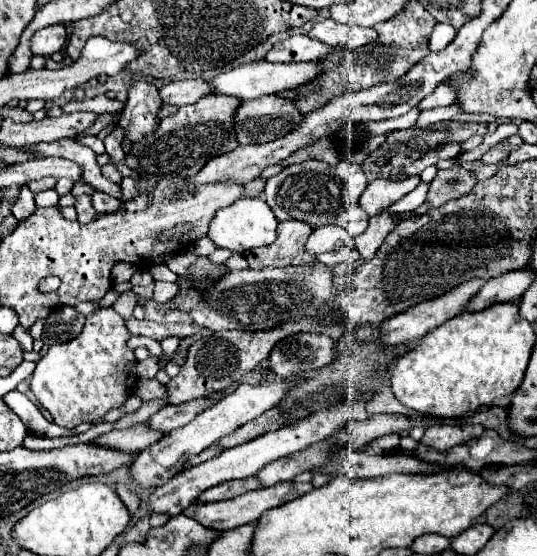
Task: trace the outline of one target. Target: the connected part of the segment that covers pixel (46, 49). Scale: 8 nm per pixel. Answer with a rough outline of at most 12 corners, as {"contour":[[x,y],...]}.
{"contour":[[54,24],[38,30],[32,52],[50,56],[66,44],[66,26]]}

